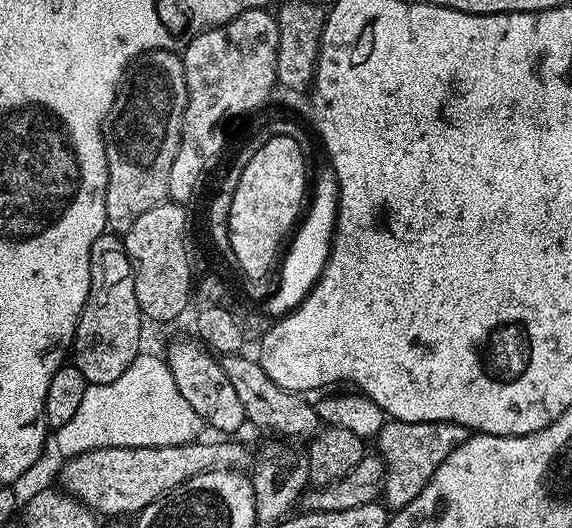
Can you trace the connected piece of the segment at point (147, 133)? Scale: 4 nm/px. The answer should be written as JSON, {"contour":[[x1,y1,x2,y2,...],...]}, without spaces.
{"contour":[[156,48,138,56,128,69,103,125,109,167,105,223,110,233,124,234,151,206,166,203,171,162,175,162,179,150,186,110,187,78,181,56,168,48]]}

